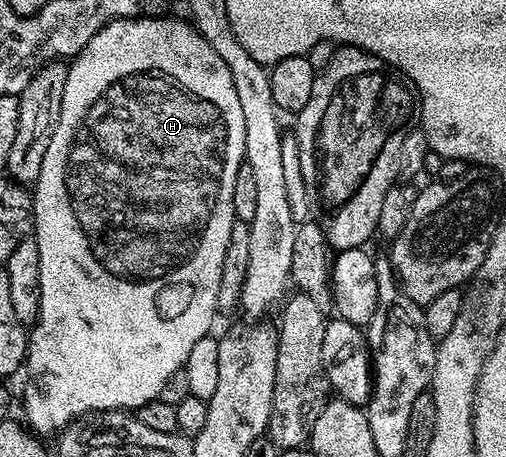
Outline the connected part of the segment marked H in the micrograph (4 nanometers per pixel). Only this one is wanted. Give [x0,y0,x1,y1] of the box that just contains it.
[23,17,245,435]

